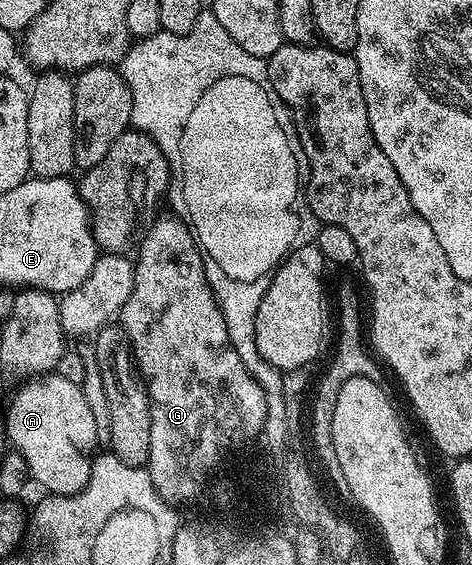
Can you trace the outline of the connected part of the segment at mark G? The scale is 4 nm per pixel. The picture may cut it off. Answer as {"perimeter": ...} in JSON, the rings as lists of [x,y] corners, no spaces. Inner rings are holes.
{"perimeter":[[[183,217],[160,218],[148,231],[139,239],[140,255],[135,255],[134,265],[134,288],[130,292],[130,300],[121,308],[118,315],[118,326],[126,339],[132,356],[135,369],[142,379],[143,385],[148,392],[148,405],[150,406],[150,456],[146,467],[148,475],[154,480],[154,488],[160,493],[165,502],[171,504],[175,499],[190,498],[199,490],[200,481],[203,481],[204,474],[212,468],[213,462],[220,458],[221,450],[226,450],[237,443],[246,444],[246,439],[253,438],[258,429],[266,420],[266,396],[258,384],[258,380],[252,378],[250,372],[246,372],[246,364],[242,364],[242,356],[234,352],[234,344],[228,342],[226,332],[226,320],[222,316],[220,306],[216,303],[214,292],[208,283],[206,276],[206,258],[198,245],[196,235],[190,229],[189,223]]]}

